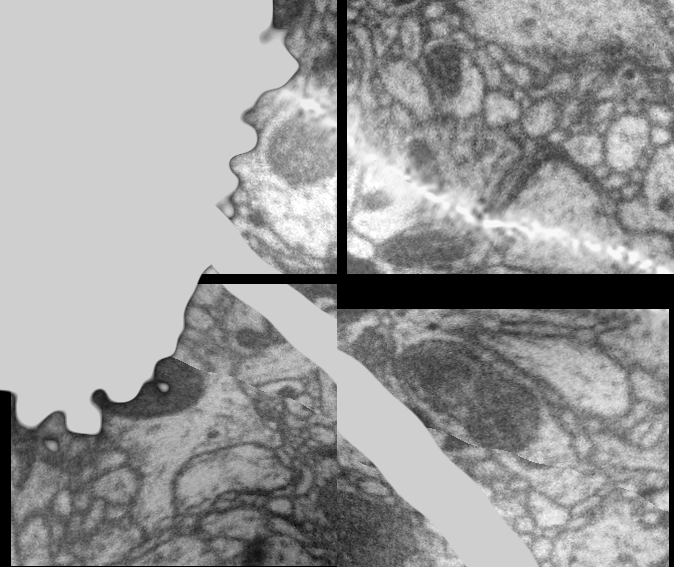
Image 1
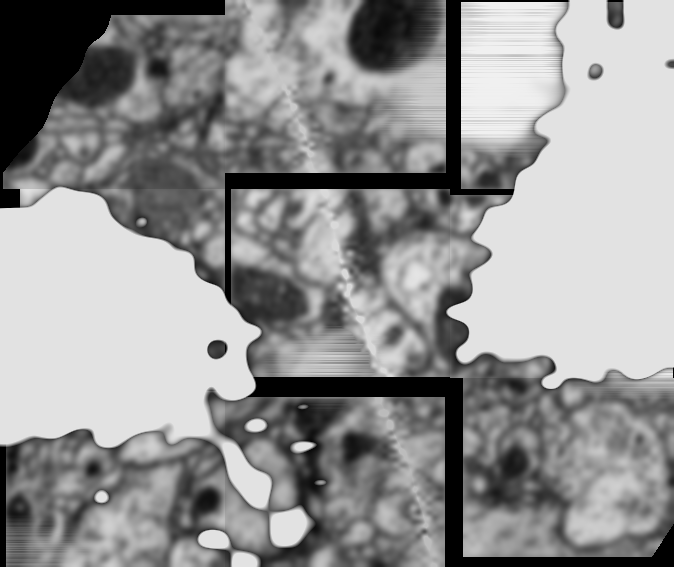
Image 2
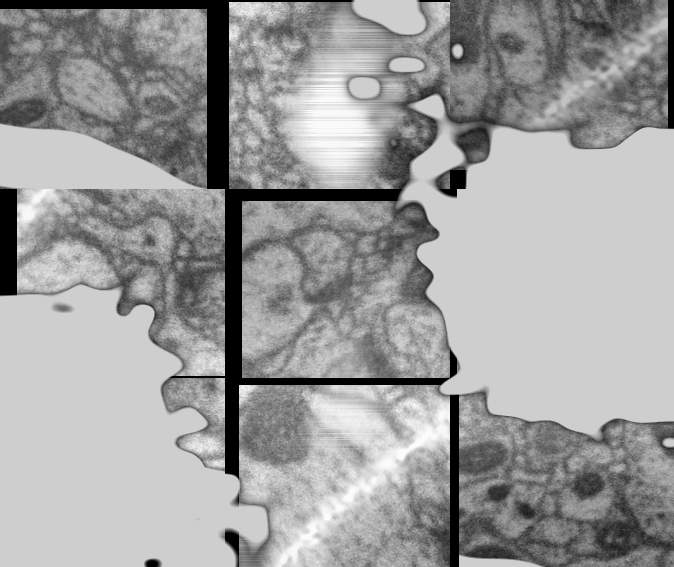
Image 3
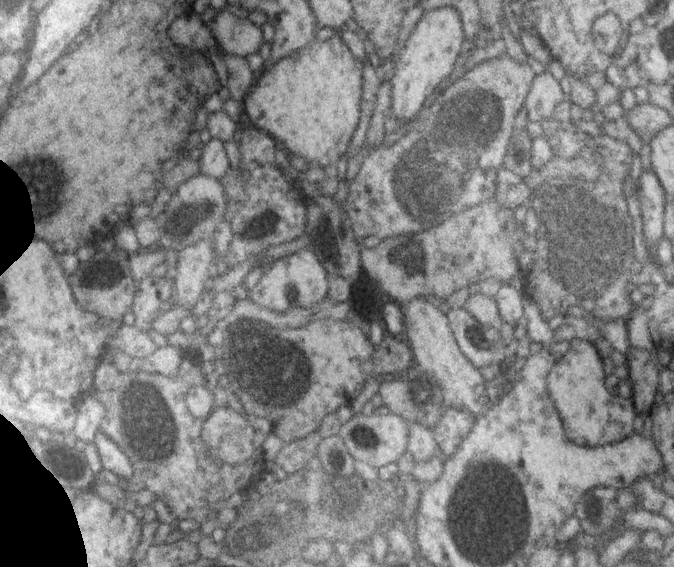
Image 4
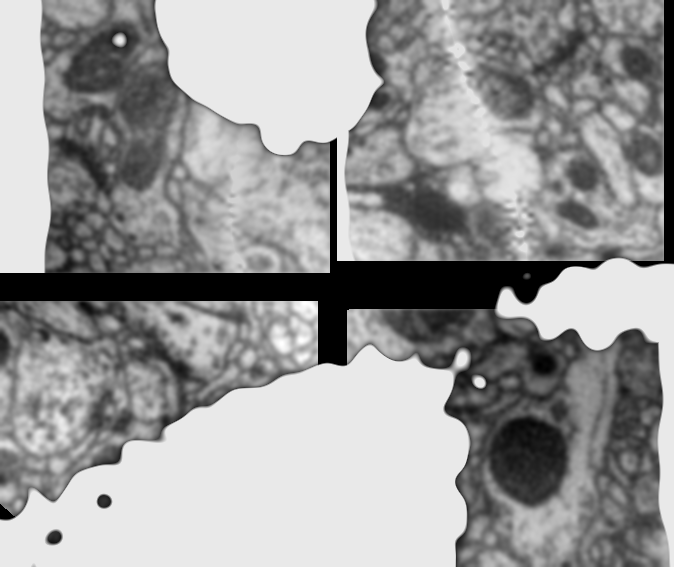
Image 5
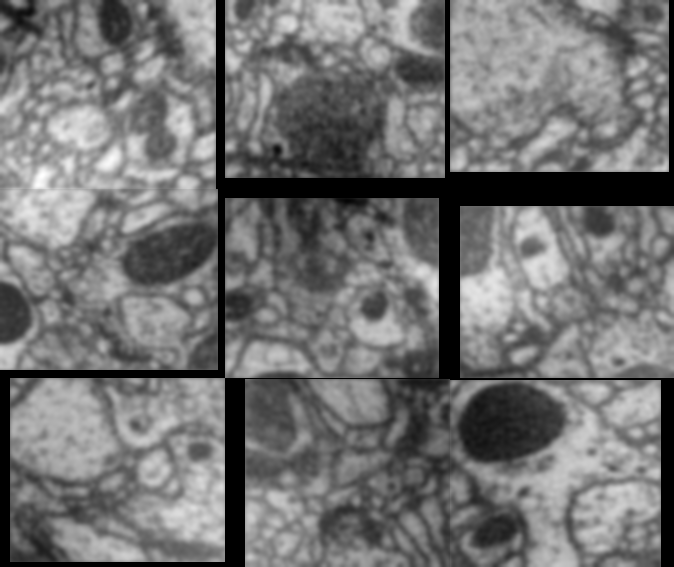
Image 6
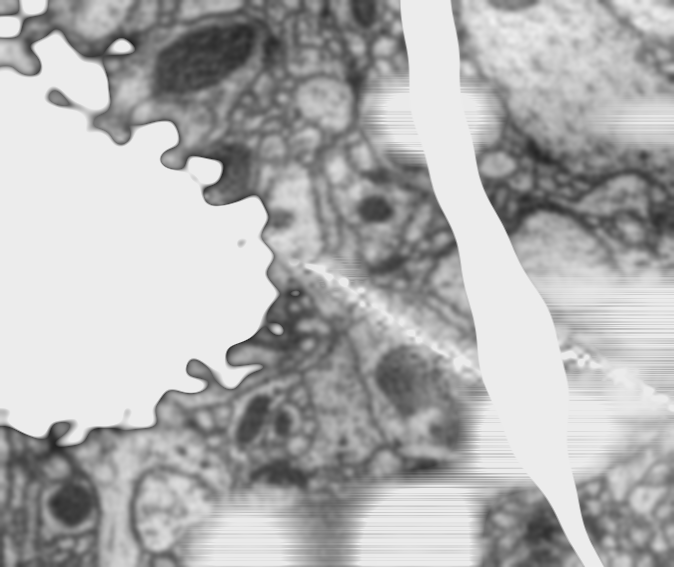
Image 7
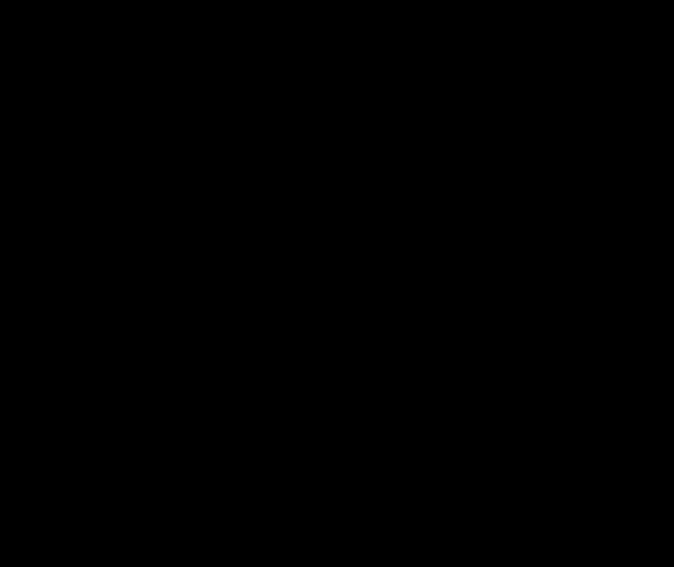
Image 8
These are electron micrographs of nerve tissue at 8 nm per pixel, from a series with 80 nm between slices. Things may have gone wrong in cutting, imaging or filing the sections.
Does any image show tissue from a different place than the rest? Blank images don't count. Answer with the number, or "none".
none

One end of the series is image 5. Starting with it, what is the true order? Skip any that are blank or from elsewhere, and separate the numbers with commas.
5, 2, 1, 4, 6, 7, 3

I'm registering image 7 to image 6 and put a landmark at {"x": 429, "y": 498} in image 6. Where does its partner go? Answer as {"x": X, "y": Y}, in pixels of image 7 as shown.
{"x": 663, "y": 498}

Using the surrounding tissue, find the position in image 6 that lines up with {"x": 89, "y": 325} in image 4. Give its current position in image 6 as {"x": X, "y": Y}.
{"x": 66, "y": 19}

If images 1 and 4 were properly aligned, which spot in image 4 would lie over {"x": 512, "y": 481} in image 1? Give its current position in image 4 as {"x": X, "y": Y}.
{"x": 520, "y": 132}

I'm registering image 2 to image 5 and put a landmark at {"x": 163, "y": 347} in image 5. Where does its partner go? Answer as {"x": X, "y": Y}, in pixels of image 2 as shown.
{"x": 234, "y": 57}

